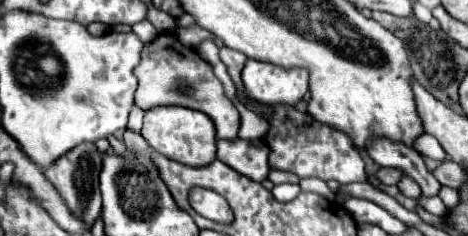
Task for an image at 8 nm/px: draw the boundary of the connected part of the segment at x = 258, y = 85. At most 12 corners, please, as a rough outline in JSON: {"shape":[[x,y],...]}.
{"shape":[[246,61],[252,99],[296,105],[308,91],[306,69]]}

